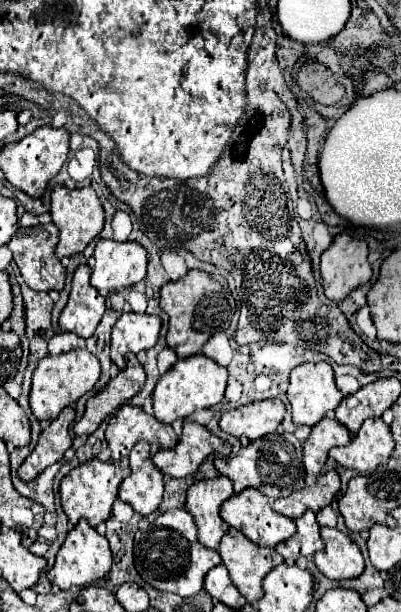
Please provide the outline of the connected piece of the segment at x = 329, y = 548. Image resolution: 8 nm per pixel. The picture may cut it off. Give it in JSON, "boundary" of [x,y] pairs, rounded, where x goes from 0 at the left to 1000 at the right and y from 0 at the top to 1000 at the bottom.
{"boundary":[[[800,863],[810,895],[786,905],[791,928],[830,948],[890,944],[905,935],[905,908],[895,892],[840,863]]]}

